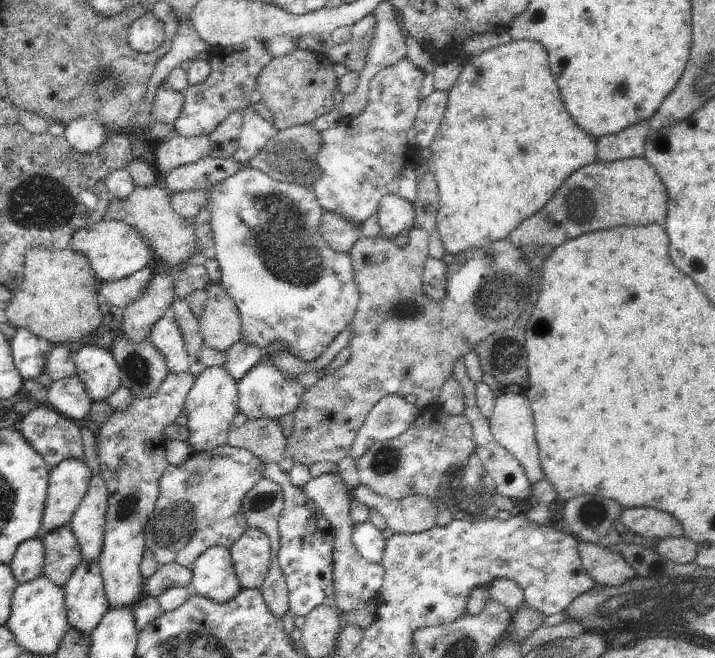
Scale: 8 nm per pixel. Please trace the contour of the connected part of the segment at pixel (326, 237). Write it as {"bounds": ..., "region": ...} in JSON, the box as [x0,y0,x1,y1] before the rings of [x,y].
{"bounds":[318,212,361,253],"region":[[[324,212],[320,218],[320,228],[318,232],[322,234],[322,240],[332,248],[341,253],[348,253],[361,237],[361,228],[346,220],[343,216],[338,216],[334,212]]]}

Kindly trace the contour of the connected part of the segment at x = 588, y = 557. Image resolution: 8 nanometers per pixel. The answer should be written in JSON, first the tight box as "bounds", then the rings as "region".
{"bounds":[578,543,636,586],"region":[[[578,543],[583,570],[596,581],[596,585],[618,586],[636,578],[636,570],[614,549],[602,548],[596,543]]]}

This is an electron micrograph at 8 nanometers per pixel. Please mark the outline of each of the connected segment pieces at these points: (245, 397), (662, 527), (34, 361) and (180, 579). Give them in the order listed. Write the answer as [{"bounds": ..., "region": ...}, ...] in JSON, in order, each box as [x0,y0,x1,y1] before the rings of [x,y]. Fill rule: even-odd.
[{"bounds":[237,358,307,420],"region":[[[268,358],[266,362],[258,361],[245,375],[237,382],[239,406],[238,412],[246,414],[250,420],[264,417],[279,419],[288,413],[293,413],[298,408],[302,396],[307,388],[304,388],[295,374],[284,374],[280,372],[274,362]]]},{"bounds":[618,508,683,540],"region":[[[655,508],[623,509],[618,520],[626,529],[648,540],[664,540],[664,538],[676,538],[683,535],[682,524],[675,516]]]},{"bounds":[10,328,47,380],"region":[[[17,328],[10,340],[14,364],[24,380],[34,380],[42,374],[47,361],[47,347],[26,328]]]},{"bounds":[145,562,193,598],"region":[[[176,562],[159,565],[158,570],[145,579],[145,595],[157,598],[172,587],[190,588],[193,570]]]}]

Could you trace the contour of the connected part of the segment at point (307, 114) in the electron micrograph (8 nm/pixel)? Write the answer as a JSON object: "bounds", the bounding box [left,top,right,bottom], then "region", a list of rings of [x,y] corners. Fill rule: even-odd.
{"bounds":[255,49,339,132],"region":[[[296,49],[290,54],[274,57],[258,75],[255,90],[260,100],[272,112],[276,132],[294,125],[312,123],[333,109],[333,95],[339,85],[331,58],[324,53]]]}

